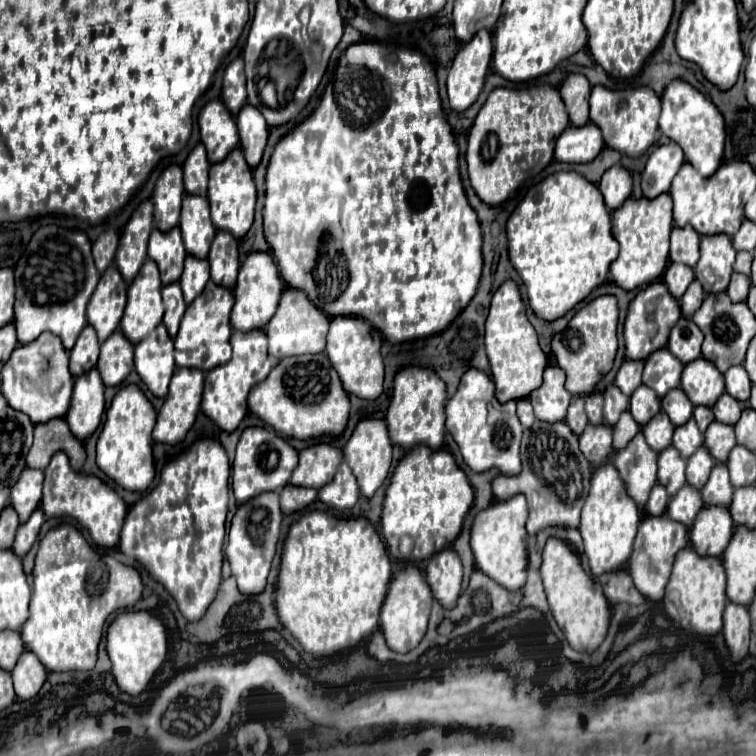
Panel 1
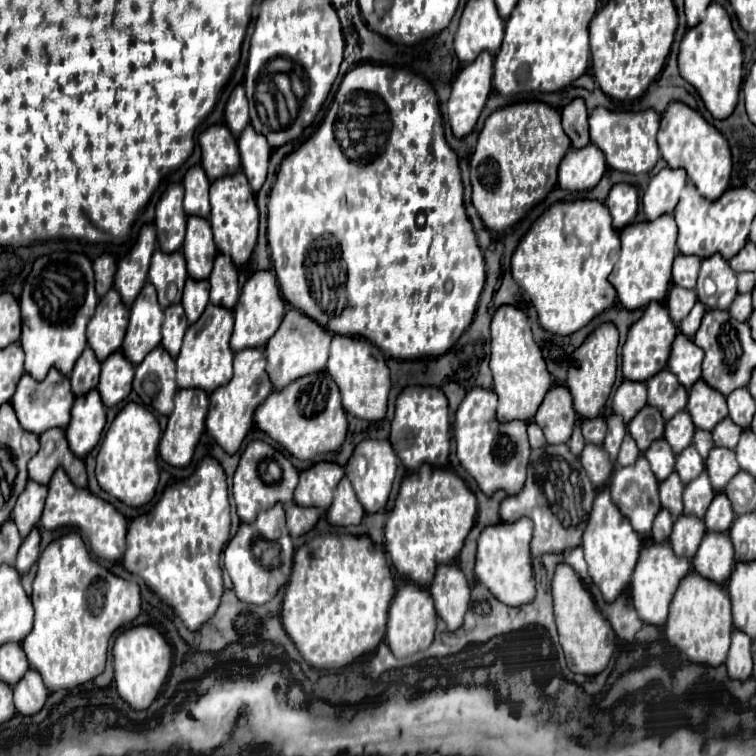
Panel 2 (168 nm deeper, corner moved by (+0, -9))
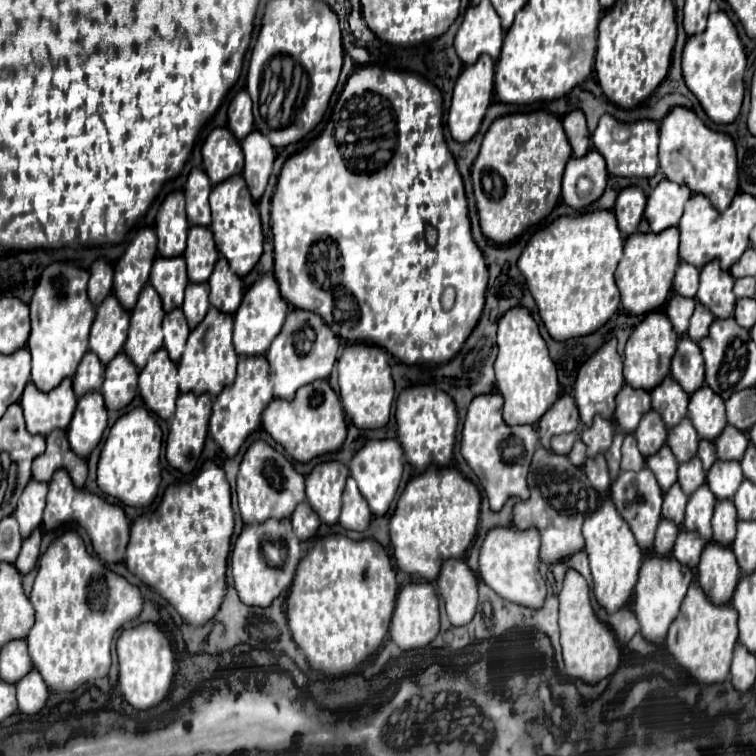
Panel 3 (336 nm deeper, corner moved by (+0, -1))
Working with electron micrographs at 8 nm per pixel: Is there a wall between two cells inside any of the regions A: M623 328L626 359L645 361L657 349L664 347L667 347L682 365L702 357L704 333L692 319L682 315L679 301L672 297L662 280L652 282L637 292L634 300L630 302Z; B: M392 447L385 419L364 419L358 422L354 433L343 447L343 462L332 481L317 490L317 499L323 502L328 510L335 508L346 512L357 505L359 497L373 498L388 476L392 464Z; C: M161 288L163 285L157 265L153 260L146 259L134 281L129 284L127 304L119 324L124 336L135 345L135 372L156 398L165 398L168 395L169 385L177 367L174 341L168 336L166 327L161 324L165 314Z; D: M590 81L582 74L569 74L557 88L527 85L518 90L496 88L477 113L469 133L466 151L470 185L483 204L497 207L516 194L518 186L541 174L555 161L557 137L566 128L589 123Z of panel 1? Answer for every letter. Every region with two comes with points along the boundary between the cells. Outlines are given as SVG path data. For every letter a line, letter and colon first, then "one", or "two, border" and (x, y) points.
A: two, border (683, 315), (671, 327), (668, 333), (667, 346)
B: two, border (343, 460), (353, 473), (362, 495)
C: two, border (160, 324), (154, 327), (135, 345)
D: two, border (558, 88), (558, 93), (565, 106), (570, 124)

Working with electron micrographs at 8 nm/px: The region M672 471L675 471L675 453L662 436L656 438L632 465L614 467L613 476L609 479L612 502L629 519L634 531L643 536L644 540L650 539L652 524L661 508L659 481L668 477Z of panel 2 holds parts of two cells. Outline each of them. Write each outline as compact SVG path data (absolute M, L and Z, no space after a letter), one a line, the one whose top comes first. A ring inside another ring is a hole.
M663 436L656 438L642 454L648 459L650 468L658 478L658 482L675 471L675 453Z
M640 454L632 465L614 467L613 476L609 479L612 502L620 509L620 512L629 519L636 533L643 536L644 540L650 539L652 524L656 514L660 511L659 482L650 468L648 459Z

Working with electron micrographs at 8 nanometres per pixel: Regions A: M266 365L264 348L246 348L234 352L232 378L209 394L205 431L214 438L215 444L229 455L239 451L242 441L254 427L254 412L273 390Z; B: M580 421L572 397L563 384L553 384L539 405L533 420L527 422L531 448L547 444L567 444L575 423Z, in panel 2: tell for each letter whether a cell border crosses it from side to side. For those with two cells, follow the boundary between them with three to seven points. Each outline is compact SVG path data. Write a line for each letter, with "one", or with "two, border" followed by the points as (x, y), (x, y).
A: one
B: two, border (533, 419), (541, 428), (547, 443)

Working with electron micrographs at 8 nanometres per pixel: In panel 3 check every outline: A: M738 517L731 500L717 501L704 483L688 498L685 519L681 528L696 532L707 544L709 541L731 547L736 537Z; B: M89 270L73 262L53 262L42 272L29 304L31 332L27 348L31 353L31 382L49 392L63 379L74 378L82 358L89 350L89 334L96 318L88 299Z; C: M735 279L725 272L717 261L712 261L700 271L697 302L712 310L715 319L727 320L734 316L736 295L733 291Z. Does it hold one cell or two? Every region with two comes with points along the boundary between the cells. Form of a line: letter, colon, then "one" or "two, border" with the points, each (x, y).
A: two, border (717, 501), (710, 520), (711, 538), (713, 540)
B: one
C: one

